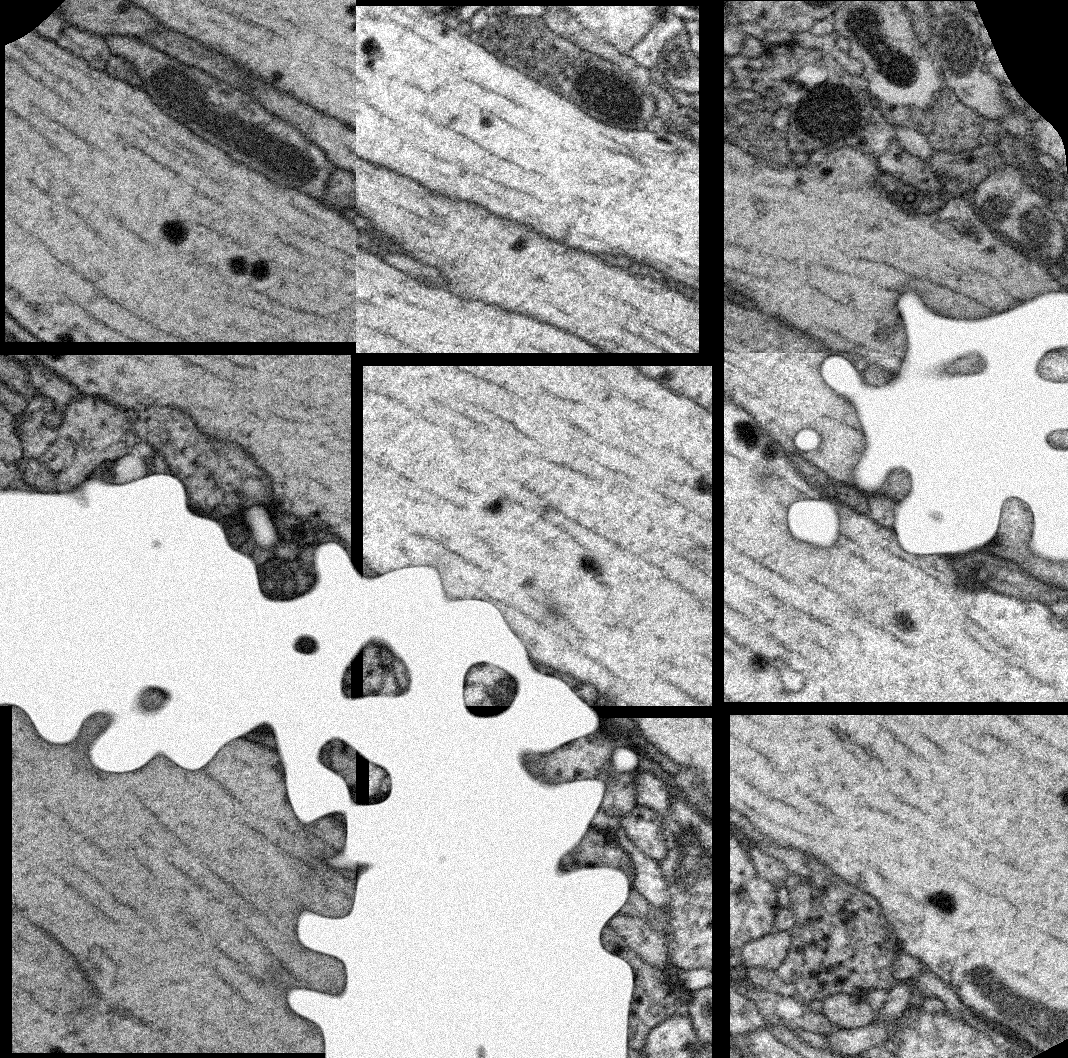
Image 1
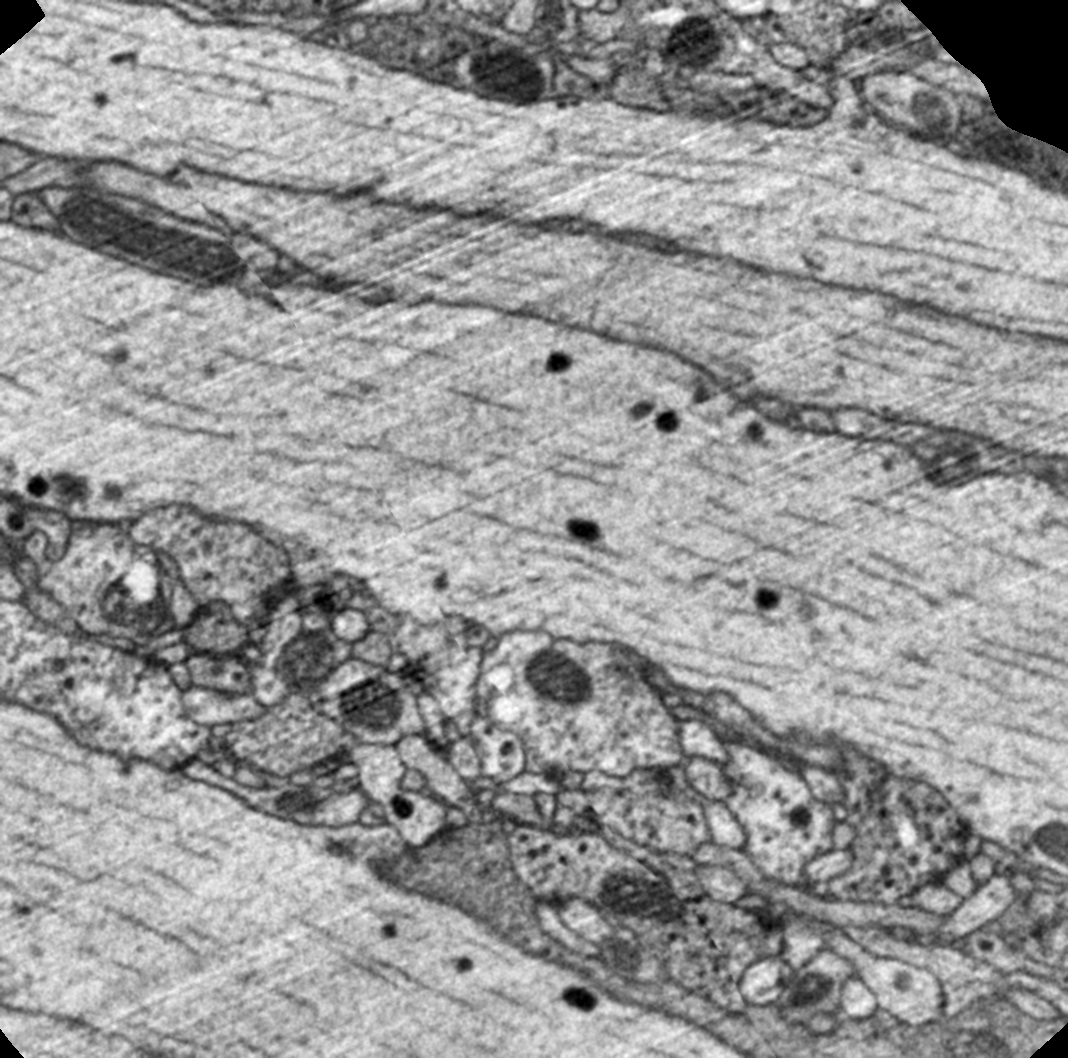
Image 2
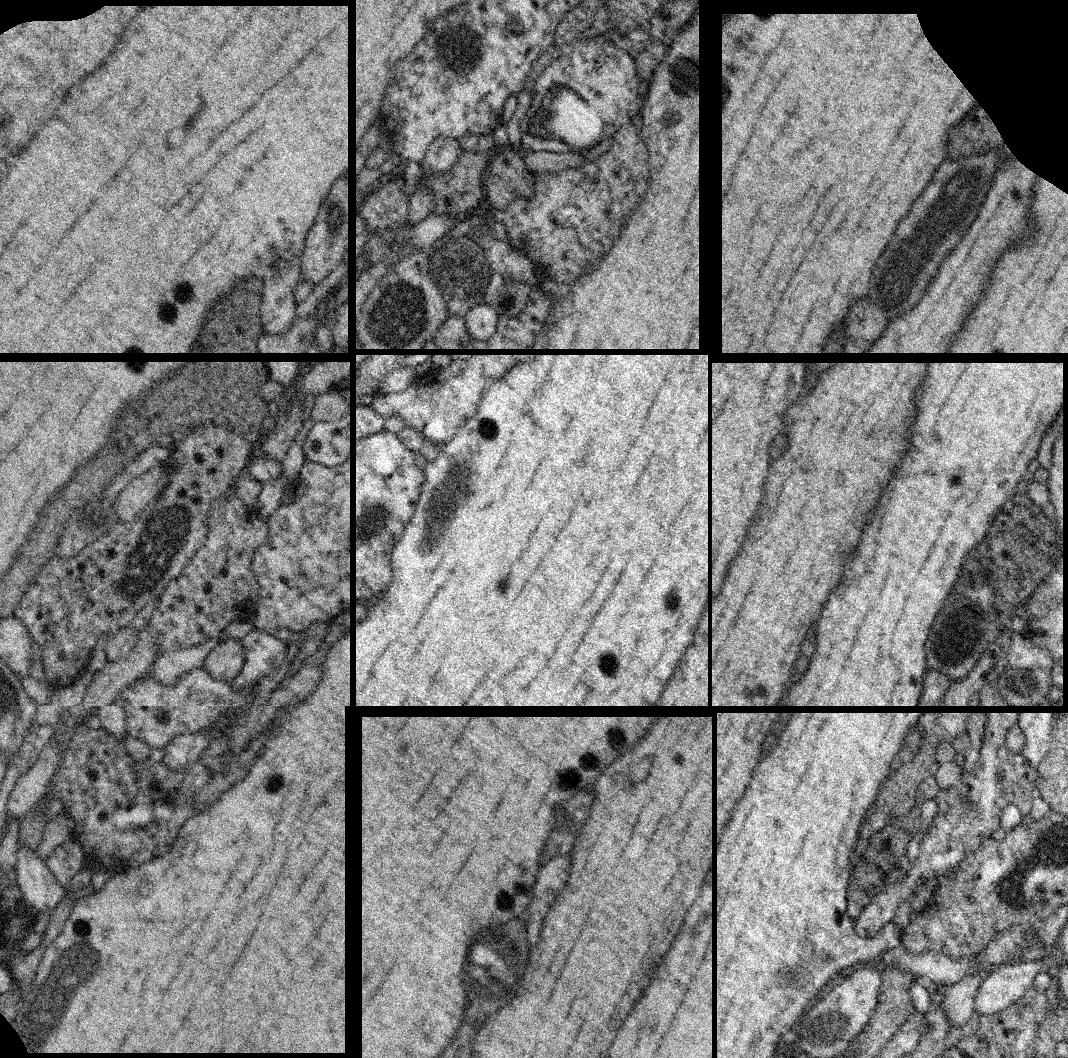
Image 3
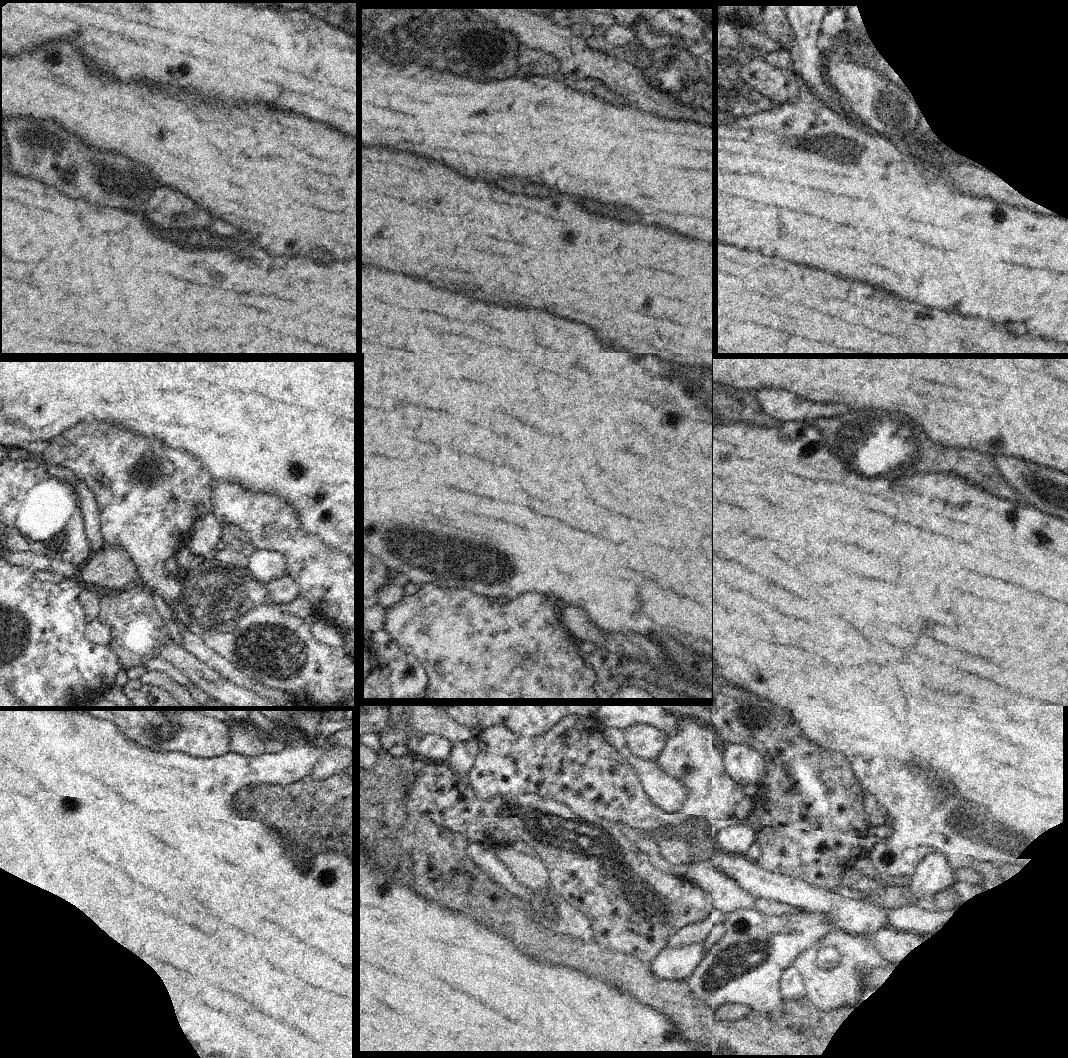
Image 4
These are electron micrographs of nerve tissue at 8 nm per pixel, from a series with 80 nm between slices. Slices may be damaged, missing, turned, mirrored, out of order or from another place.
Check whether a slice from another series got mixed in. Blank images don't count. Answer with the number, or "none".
none

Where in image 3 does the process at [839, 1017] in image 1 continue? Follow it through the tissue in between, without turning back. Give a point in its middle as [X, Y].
[55, 831]

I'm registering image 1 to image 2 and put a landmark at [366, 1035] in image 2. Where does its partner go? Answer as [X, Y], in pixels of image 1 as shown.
[252, 958]

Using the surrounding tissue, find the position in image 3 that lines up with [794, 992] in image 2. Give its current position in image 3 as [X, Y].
[3, 682]

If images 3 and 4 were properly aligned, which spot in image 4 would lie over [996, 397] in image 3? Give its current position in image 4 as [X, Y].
[227, 47]

